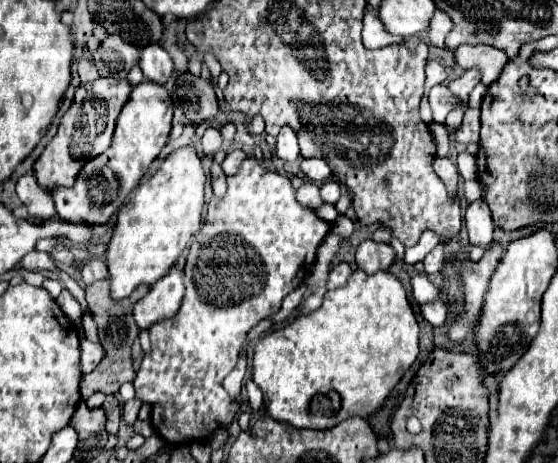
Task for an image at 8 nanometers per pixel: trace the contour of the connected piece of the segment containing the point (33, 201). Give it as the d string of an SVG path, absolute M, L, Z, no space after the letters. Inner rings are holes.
M26 173L26 175L22 175L18 179L16 193L18 193L18 199L22 201L22 205L26 205L30 217L46 223L50 217L56 215L56 207L54 207L52 195L46 195L46 191L42 191L38 187L36 179L30 173Z

